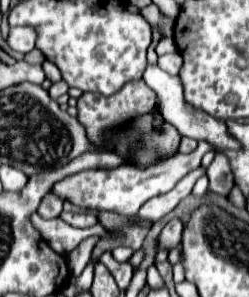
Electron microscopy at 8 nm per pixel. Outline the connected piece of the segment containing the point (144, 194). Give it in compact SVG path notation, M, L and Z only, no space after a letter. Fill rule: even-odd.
M200 140L198 148L194 152L190 154L178 153L178 156L174 156L174 160L164 160L158 166L130 168L128 164L122 164L122 166L110 168L110 170L82 170L78 174L66 176L58 184L54 184L52 192L82 206L82 208L110 210L110 212L118 212L118 214L136 214L146 200L150 200L152 196L166 194L168 190L174 188L174 184L182 176L186 176L188 172L200 167L201 160L208 150L214 150L214 148L206 140Z

